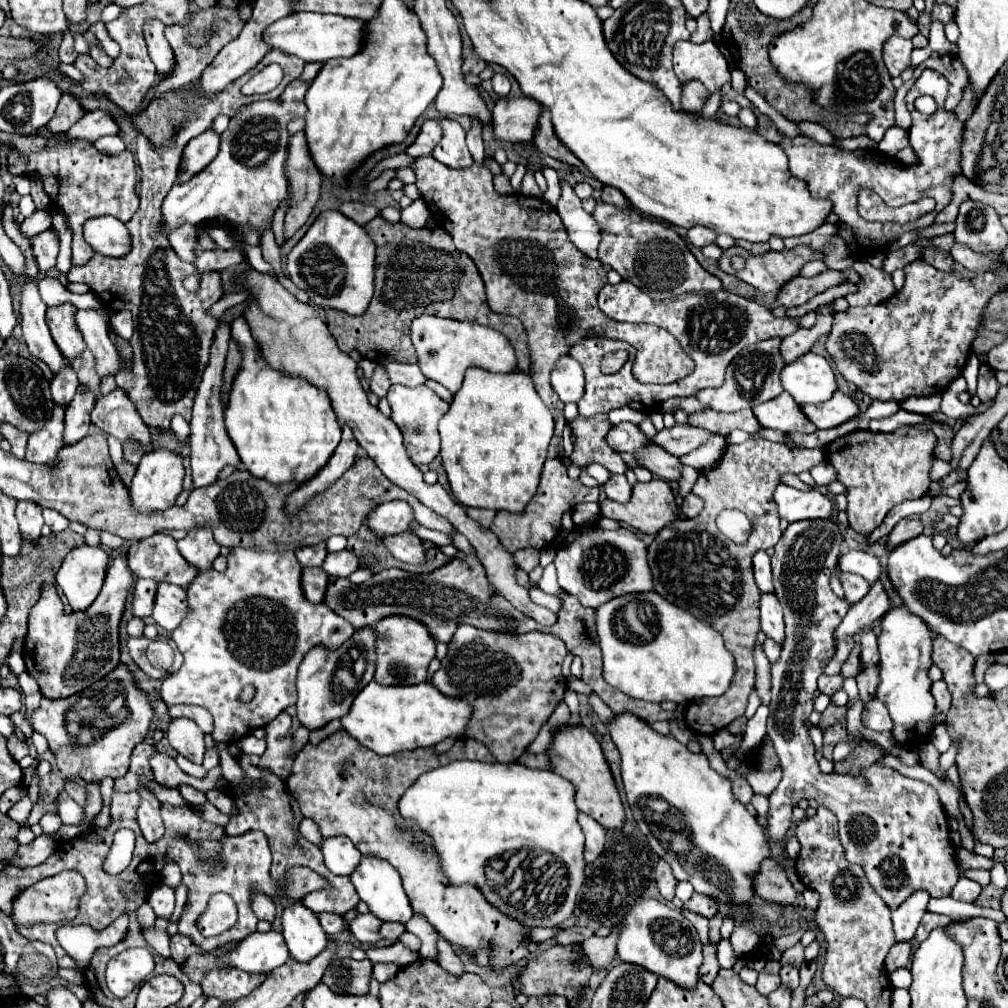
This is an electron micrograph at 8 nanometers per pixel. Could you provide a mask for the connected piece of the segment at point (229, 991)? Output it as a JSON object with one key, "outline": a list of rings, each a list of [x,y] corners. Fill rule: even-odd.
{"outline":[[[213,969],[205,973],[201,989],[205,995],[213,995],[221,1001],[237,1001],[237,997],[249,995],[257,985],[265,981],[265,973],[247,973],[239,969]]]}

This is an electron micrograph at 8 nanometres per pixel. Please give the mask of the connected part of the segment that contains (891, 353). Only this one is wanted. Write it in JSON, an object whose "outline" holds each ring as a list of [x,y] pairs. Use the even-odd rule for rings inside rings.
{"outline":[[[923,261],[905,267],[905,285],[891,299],[879,305],[849,307],[845,313],[835,313],[833,329],[827,337],[827,351],[835,361],[839,373],[855,383],[871,399],[879,401],[905,401],[909,397],[923,397],[943,393],[955,377],[961,375],[967,355],[973,345],[975,331],[981,321],[981,311],[1001,287],[1001,279],[993,273],[959,275],[941,273]]]}

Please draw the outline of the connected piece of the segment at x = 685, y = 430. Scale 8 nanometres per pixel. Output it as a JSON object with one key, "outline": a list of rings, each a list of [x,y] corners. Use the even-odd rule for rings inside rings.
{"outline":[[[675,425],[671,429],[663,429],[651,441],[655,445],[663,447],[667,453],[681,457],[681,455],[687,455],[693,449],[697,449],[709,437],[711,437],[711,431],[707,431],[707,429],[691,427],[691,425]]]}

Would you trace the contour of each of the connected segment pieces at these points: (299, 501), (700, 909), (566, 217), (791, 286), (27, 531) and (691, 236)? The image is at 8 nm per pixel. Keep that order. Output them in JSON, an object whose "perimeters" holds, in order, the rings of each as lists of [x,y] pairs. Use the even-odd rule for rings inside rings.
{"perimeters":[[[[343,425],[343,439],[341,439],[339,447],[335,449],[333,457],[327,461],[325,469],[321,469],[321,473],[317,473],[317,477],[313,477],[311,481],[307,481],[295,493],[289,495],[289,501],[285,505],[285,511],[287,513],[297,511],[307,499],[311,499],[313,495],[325,491],[329,485],[333,485],[353,465],[355,455],[357,455],[357,449],[359,449],[357,439],[353,437],[351,429],[347,425]]],[[[695,893],[695,895],[691,897],[691,901],[687,901],[683,907],[685,907],[687,911],[697,913],[697,915],[703,915],[703,917],[707,917],[707,919],[711,919],[711,917],[717,913],[717,901],[713,901],[711,897],[703,897],[703,895],[699,895],[699,893]]],[[[561,181],[561,185],[563,185],[563,193],[557,205],[557,213],[563,221],[563,227],[569,233],[573,245],[587,257],[595,259],[601,241],[601,229],[597,221],[583,211],[581,199],[575,195],[573,187],[567,181]]],[[[853,269],[847,271],[825,271],[817,277],[805,279],[805,277],[795,277],[793,281],[787,281],[785,287],[781,287],[781,293],[777,293],[777,299],[771,303],[771,307],[767,305],[767,309],[775,309],[775,307],[799,307],[803,303],[807,303],[811,297],[815,297],[817,293],[823,293],[829,287],[839,285],[841,281],[851,281],[851,283],[859,283],[859,275]]],[[[19,501],[17,503],[17,519],[19,519],[19,531],[21,535],[31,541],[37,543],[41,537],[41,527],[43,527],[43,515],[41,515],[41,507],[29,501]]],[[[691,227],[687,231],[687,239],[689,239],[689,243],[693,243],[695,247],[701,249],[701,247],[705,247],[709,243],[715,243],[717,233],[711,231],[711,229],[707,229],[707,227]]]]}

